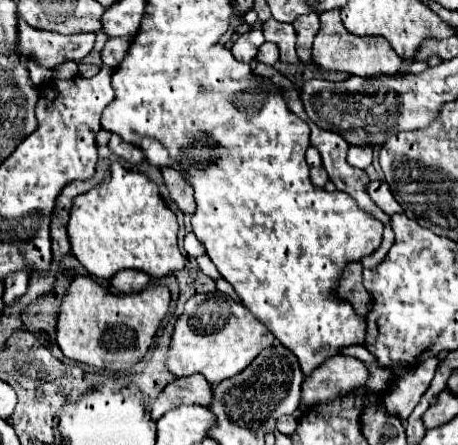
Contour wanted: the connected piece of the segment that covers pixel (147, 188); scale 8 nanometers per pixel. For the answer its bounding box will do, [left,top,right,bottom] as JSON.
[68,164,186,280]

